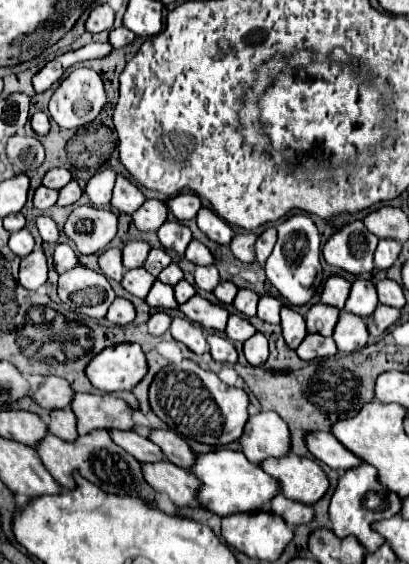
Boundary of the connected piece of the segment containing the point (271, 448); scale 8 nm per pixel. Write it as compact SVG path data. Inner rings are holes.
M257 412L249 416L243 436L239 438L243 454L249 462L261 462L269 456L283 456L289 452L287 424L275 412Z

